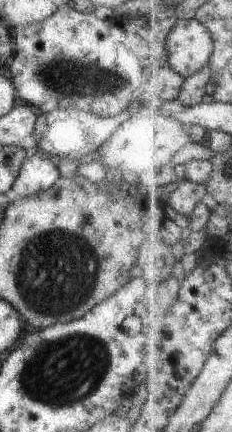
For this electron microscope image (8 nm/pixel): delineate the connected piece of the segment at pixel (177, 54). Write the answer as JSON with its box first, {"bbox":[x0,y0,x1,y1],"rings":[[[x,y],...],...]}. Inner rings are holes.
{"bbox":[169,19,215,78],"rings":[[[198,19],[179,20],[169,38],[170,66],[174,71],[191,78],[209,69],[215,53],[215,37]]]}

